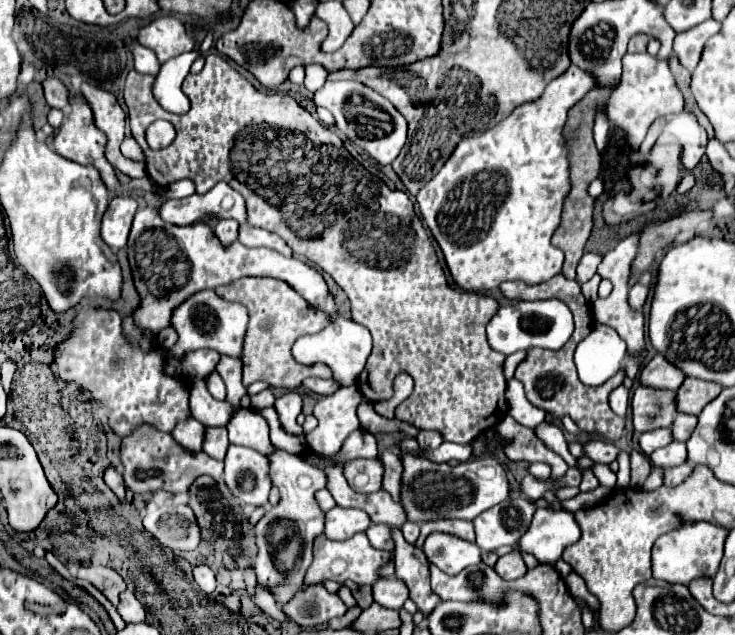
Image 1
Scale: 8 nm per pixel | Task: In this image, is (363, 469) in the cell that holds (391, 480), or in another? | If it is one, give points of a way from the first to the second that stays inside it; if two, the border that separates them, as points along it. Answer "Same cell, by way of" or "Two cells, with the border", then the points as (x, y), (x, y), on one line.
Two cells, with the border (377, 459), (377, 461), (380, 461), (381, 465), (383, 465), (384, 467), (381, 489)

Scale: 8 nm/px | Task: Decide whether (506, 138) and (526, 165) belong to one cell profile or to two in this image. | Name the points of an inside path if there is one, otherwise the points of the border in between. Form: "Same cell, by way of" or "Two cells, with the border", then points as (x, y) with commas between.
Same cell, by way of (515, 156), (520, 173)

